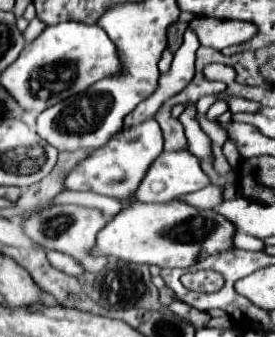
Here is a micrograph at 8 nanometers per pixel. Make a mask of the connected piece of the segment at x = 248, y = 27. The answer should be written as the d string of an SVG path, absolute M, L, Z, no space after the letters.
M194 18L190 26L196 30L202 46L210 46L216 50L248 42L258 34L258 28L252 22L238 22L238 20Z

